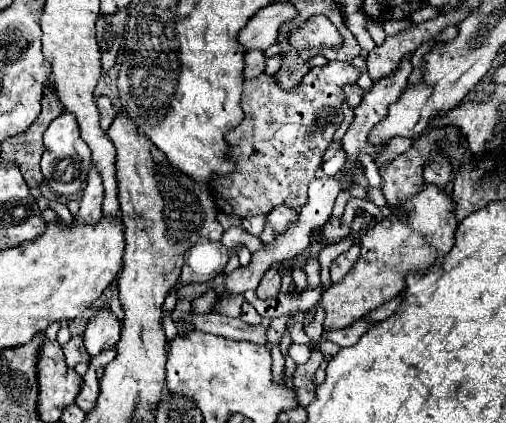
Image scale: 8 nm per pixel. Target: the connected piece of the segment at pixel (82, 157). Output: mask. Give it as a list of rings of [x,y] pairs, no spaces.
[[[61,113],[45,131],[45,153],[41,159],[41,173],[43,173],[43,183],[59,197],[71,197],[75,195],[83,181],[87,179],[87,173],[91,169],[91,151],[87,143],[79,135],[79,125],[75,115],[71,113]]]

